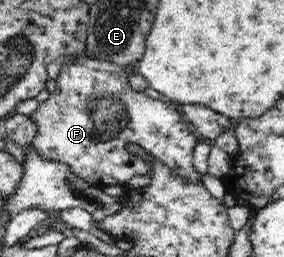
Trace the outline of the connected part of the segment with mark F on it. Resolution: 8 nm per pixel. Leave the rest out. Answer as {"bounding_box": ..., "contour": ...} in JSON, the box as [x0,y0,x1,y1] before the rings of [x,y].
{"bounding_box":[29,52,201,188],"contour":[[[84,52],[82,56],[76,56],[74,61],[70,60],[64,63],[60,69],[57,79],[55,80],[55,91],[50,93],[47,100],[40,102],[38,108],[29,115],[29,119],[37,128],[36,136],[34,136],[33,141],[31,142],[31,148],[33,148],[33,150],[37,152],[41,158],[43,158],[43,160],[53,160],[53,162],[62,162],[63,164],[67,164],[67,166],[71,168],[71,172],[73,172],[77,178],[85,180],[92,186],[104,188],[116,185],[123,186],[126,182],[128,182],[128,180],[130,180],[130,178],[132,178],[132,176],[136,176],[136,174],[138,174],[138,176],[142,176],[147,171],[147,166],[143,166],[142,159],[139,158],[139,156],[129,154],[129,152],[126,151],[126,144],[134,143],[140,145],[140,147],[144,147],[150,155],[154,155],[158,161],[162,161],[162,163],[168,165],[172,171],[178,172],[178,175],[184,176],[185,180],[192,180],[194,183],[201,183],[201,178],[192,163],[192,152],[199,140],[199,135],[197,135],[194,131],[188,130],[188,126],[186,126],[186,122],[184,122],[184,120],[180,121],[181,115],[178,111],[177,105],[163,99],[152,99],[151,97],[145,95],[144,92],[134,91],[128,82],[130,74],[132,73],[130,73],[130,71],[126,71],[125,67],[117,66],[117,64],[107,61],[98,61],[98,59],[94,59],[94,57],[87,56],[87,52]]]}

